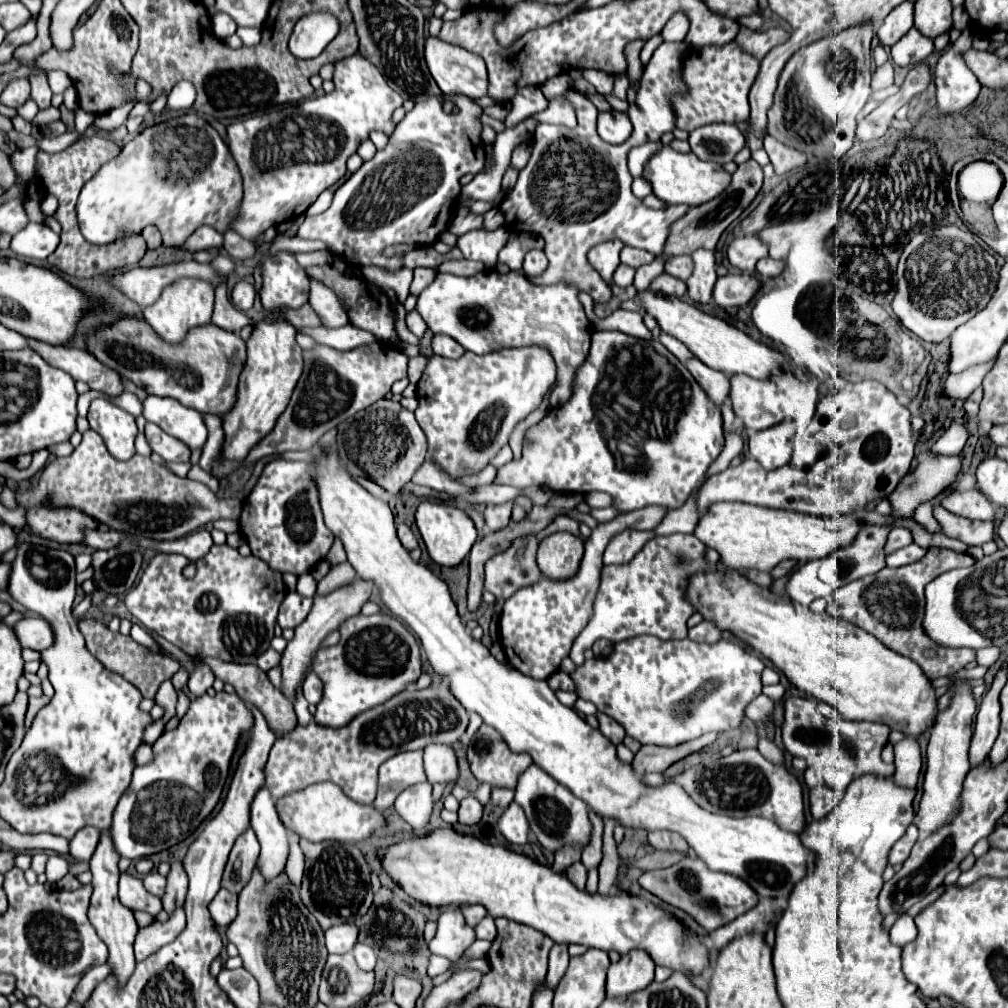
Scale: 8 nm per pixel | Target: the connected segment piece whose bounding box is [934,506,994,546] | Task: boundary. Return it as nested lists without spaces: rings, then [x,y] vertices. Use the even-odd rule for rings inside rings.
[[[942,506],[934,508],[934,518],[940,522],[942,532],[948,538],[956,538],[968,546],[982,546],[984,542],[990,542],[994,536],[994,524],[992,522],[960,518],[960,516],[944,510]]]

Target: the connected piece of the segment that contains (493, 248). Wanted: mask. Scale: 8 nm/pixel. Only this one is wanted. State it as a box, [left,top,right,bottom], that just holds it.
[458,228,508,268]

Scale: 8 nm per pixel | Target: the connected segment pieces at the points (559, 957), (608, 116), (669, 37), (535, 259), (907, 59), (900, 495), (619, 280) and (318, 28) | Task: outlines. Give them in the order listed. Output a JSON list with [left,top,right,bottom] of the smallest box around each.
[[546,944,568,990],[598,112,632,144],[662,14,688,42],[522,250,548,276],[890,28,934,66],[888,456,960,518],[612,264,634,288],[288,12,338,58]]

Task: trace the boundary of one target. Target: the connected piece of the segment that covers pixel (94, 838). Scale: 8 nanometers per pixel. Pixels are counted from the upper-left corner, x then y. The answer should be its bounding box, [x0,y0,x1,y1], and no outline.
[70,826,100,862]

